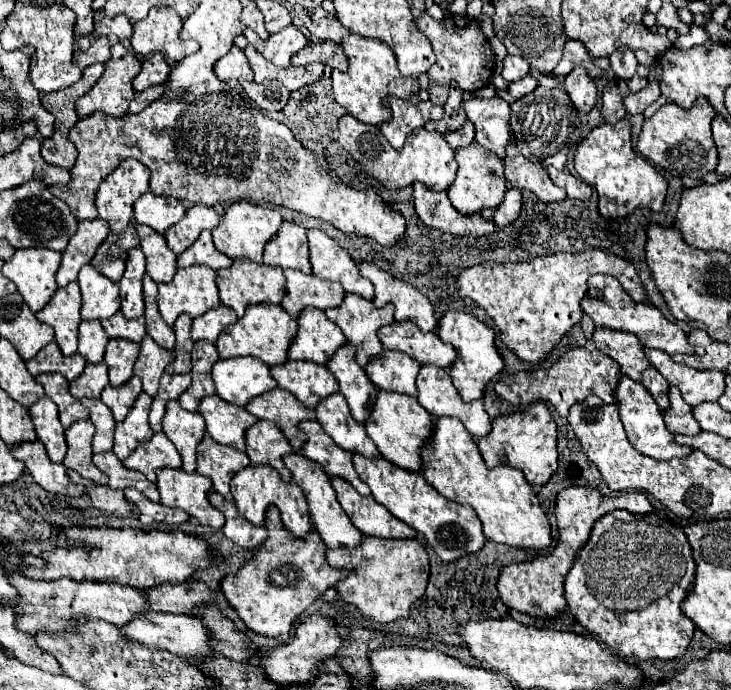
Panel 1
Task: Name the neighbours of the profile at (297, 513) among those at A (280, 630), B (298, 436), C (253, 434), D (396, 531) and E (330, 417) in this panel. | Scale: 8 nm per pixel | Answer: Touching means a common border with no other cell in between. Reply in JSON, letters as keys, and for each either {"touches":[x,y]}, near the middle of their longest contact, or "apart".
{"A":{"touches":[283,523]},"B":"apart","C":{"touches":[275,470]},"D":"apart","E":"apart"}

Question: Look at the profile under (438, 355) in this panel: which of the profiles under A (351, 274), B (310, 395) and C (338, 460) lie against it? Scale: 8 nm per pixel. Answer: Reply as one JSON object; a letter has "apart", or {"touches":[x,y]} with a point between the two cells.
{"A":"apart","B":"apart","C":"apart"}

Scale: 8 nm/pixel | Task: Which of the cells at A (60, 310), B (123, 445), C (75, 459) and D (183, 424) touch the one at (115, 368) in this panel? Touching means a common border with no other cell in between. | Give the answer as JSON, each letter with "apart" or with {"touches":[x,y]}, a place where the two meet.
{"A":"apart","B":"apart","C":"apart","D":"apart"}

